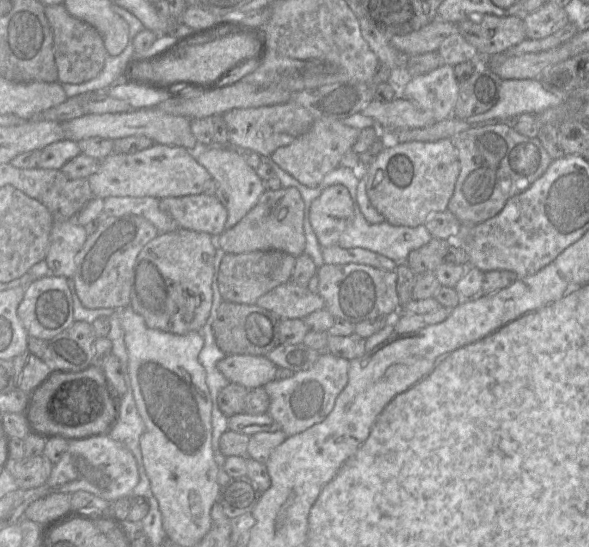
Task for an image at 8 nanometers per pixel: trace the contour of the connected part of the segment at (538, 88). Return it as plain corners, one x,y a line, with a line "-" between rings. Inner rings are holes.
505,79
501,83
497,104
465,121
469,124
486,120
514,121
521,114
535,114
556,106
567,96
549,92
539,79

